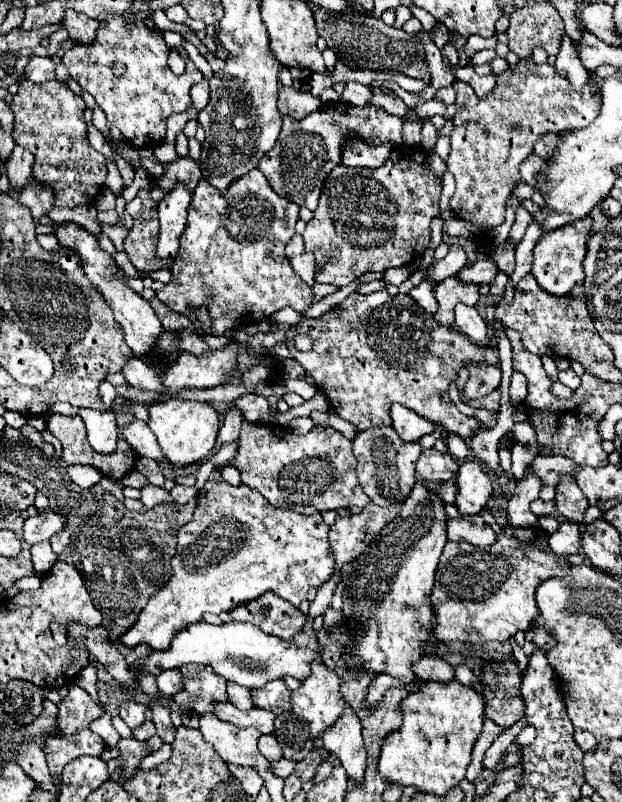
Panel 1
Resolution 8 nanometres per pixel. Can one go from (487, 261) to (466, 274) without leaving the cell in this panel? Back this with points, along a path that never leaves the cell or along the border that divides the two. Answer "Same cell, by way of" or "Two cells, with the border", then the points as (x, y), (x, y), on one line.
Same cell, by way of (476, 270)

